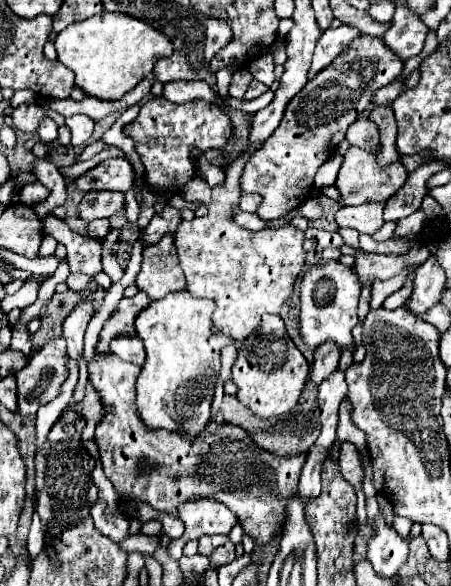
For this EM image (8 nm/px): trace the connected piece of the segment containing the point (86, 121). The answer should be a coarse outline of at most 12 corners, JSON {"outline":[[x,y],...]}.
{"outline":[[87,115],[67,117],[72,146],[91,139],[93,123]]}

